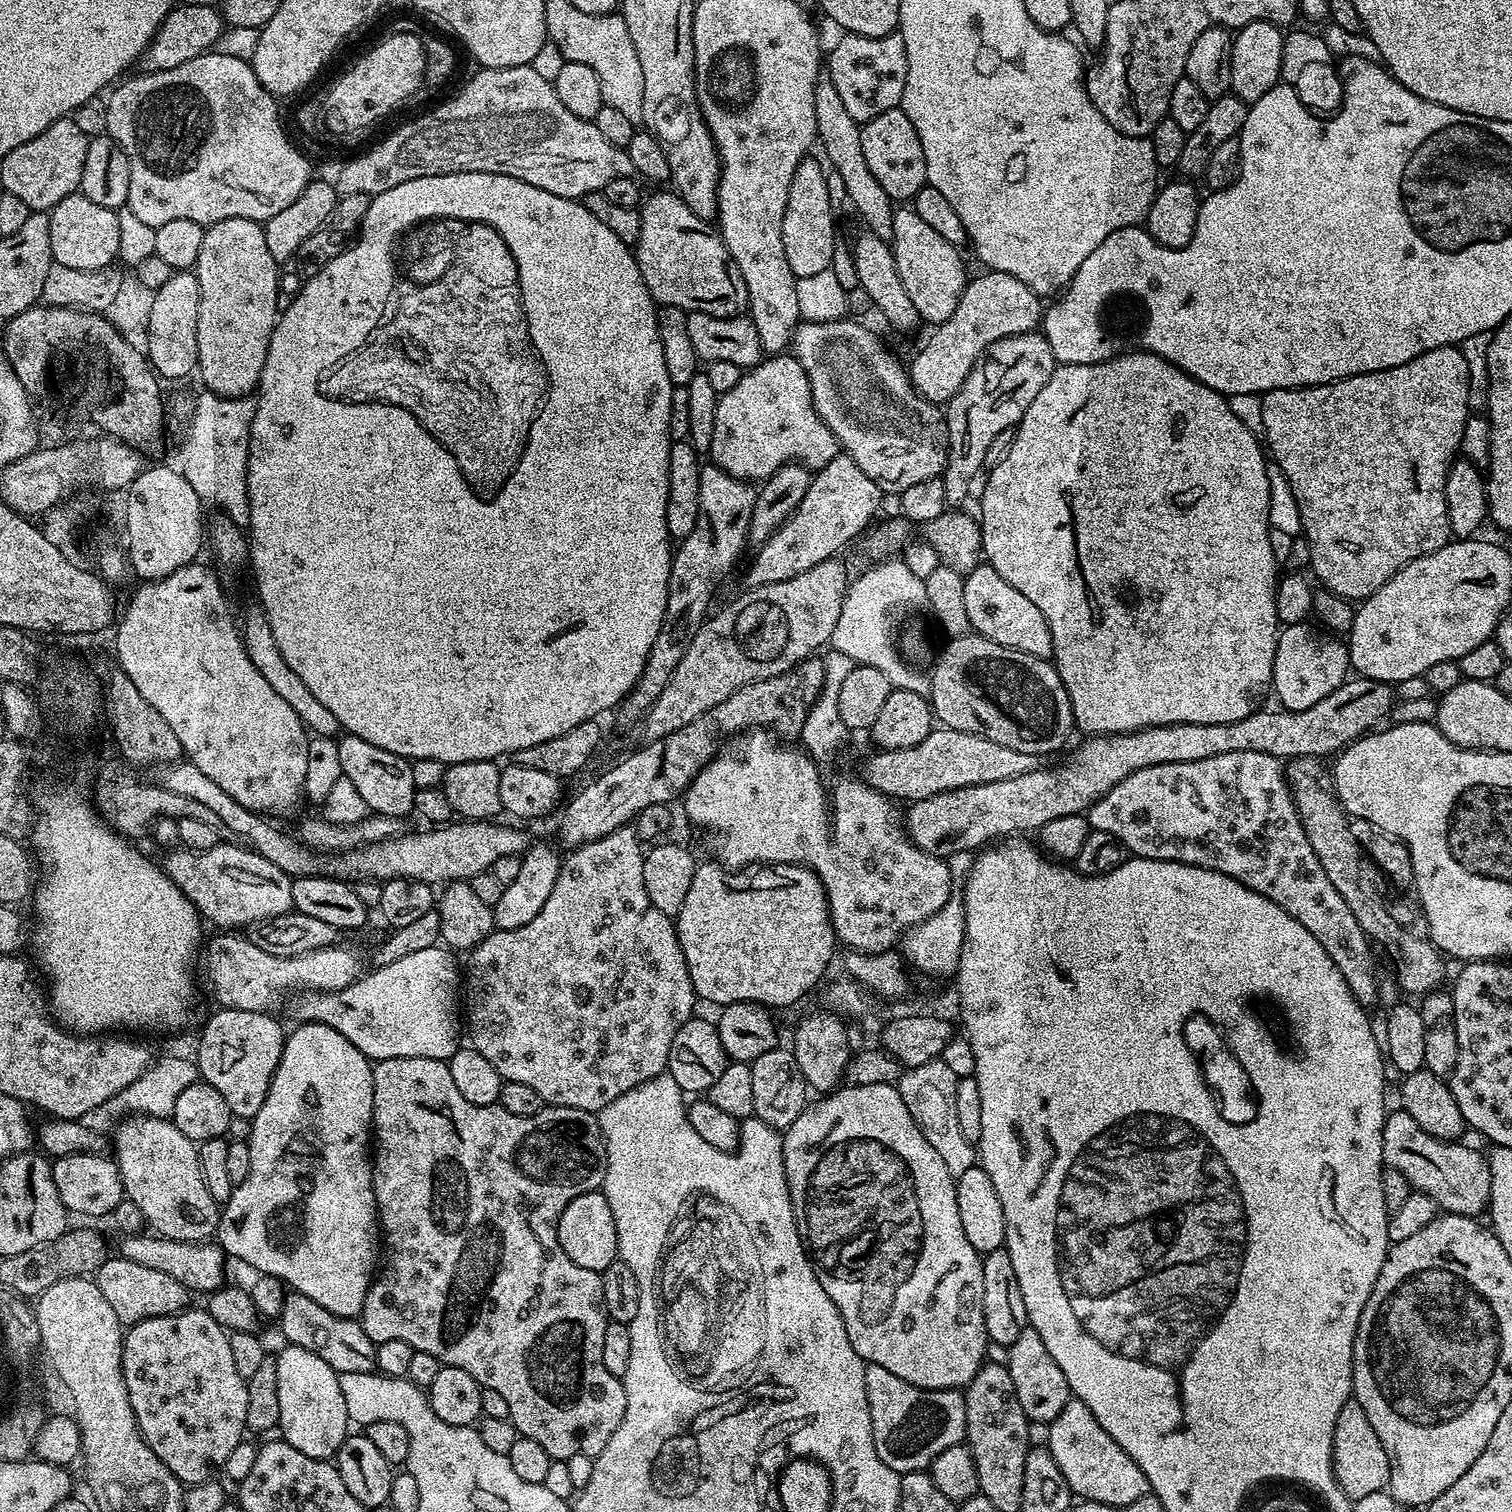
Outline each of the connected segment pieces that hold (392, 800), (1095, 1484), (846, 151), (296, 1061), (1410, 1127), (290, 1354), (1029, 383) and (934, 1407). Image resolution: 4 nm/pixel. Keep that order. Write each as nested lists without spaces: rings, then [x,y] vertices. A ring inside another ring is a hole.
[[[341,735],[336,744],[343,779],[354,782],[354,790],[362,794],[362,802],[366,802],[369,813],[404,818],[407,812],[413,811],[417,789],[414,786],[414,777],[410,775],[412,765],[409,761],[357,736]]]
[[[1069,1398],[1066,1406],[1062,1406],[1062,1414],[1047,1425],[1048,1440],[1046,1447],[1058,1462],[1058,1470],[1062,1470],[1062,1478],[1070,1486],[1070,1490],[1080,1500],[1106,1502],[1114,1510],[1122,1510],[1130,1502],[1149,1495],[1146,1474],[1138,1470],[1138,1462],[1098,1426],[1098,1418],[1090,1414],[1090,1410],[1081,1400]]]
[[[821,74],[814,90],[814,118],[816,119],[816,140],[824,147],[823,159],[832,163],[834,171],[840,175],[840,184],[848,195],[850,203],[856,207],[856,212],[865,223],[867,231],[878,238],[891,241],[894,211],[894,202],[882,190],[882,185],[874,178],[870,166],[866,166],[866,158],[862,155],[862,142],[860,141],[861,125],[850,118],[838,90],[834,90],[834,82],[826,74]]]
[[[301,1023],[287,1033],[284,1042],[284,1053],[276,1067],[274,1078],[268,1087],[266,1098],[258,1110],[258,1114],[251,1117],[252,1133],[246,1136],[246,1143],[250,1150],[250,1174],[232,1189],[232,1196],[224,1203],[220,1210],[220,1221],[216,1227],[215,1243],[220,1245],[225,1257],[241,1260],[253,1268],[253,1273],[273,1276],[283,1282],[293,1292],[306,1294],[306,1298],[314,1298],[318,1306],[330,1310],[330,1314],[359,1317],[362,1306],[366,1302],[368,1287],[372,1285],[374,1273],[378,1268],[378,1253],[381,1251],[382,1236],[378,1231],[378,1213],[376,1211],[376,1195],[372,1185],[372,1162],[370,1155],[370,1137],[372,1130],[372,1111],[374,1110],[374,1078],[373,1065],[367,1056],[350,1042],[338,1030],[325,1024]]]
[[[1389,1111],[1382,1126],[1382,1150],[1387,1167],[1398,1170],[1412,1189],[1426,1194],[1437,1209],[1454,1216],[1479,1217],[1489,1207],[1493,1165],[1483,1151],[1475,1152],[1464,1142],[1439,1140],[1426,1134],[1409,1112]]]
[[[285,1343],[283,1347],[284,1349],[274,1356],[278,1374],[279,1435],[287,1444],[294,1446],[294,1450],[302,1450],[306,1458],[331,1461],[344,1439],[350,1434],[350,1421],[346,1410],[346,1398],[342,1398],[340,1373],[333,1370],[330,1362],[318,1358],[314,1350],[302,1350],[302,1346],[294,1346],[290,1343]]]
[[[1040,330],[998,338],[974,362],[960,389],[948,400],[944,412],[948,427],[948,453],[940,481],[942,486],[946,486],[946,502],[949,506],[963,505],[960,503],[967,498],[972,479],[984,468],[990,442],[994,442],[1002,430],[1015,429],[1030,402],[1038,398],[1038,390],[1050,382],[1057,367],[1050,342],[1046,342]]]
[[[873,1364],[865,1367],[866,1374],[866,1398],[870,1406],[870,1422],[872,1423],[872,1437],[874,1438],[874,1450],[878,1450],[878,1458],[890,1466],[890,1470],[898,1473],[923,1472],[950,1446],[961,1443],[964,1440],[966,1430],[966,1402],[963,1391],[955,1388],[946,1390],[926,1390],[914,1386],[910,1382],[902,1382],[902,1378],[890,1374],[890,1370],[882,1370],[882,1366]]]

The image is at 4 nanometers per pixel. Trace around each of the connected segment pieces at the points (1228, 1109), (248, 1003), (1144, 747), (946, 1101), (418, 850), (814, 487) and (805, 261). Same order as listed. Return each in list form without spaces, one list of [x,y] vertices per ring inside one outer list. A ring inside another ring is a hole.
[[[1192,1015],[1184,1023],[1183,1038],[1189,1049],[1202,1054],[1201,1072],[1204,1073],[1204,1080],[1208,1087],[1215,1094],[1220,1113],[1226,1122],[1230,1122],[1231,1125],[1245,1125],[1246,1122],[1253,1121],[1257,1116],[1259,1105],[1254,1097],[1252,1083],[1246,1070],[1242,1069],[1241,1063],[1238,1062],[1235,1053],[1228,1051],[1219,1028],[1204,1015]]]
[[[240,934],[216,935],[220,936],[203,945],[202,960],[204,956],[204,976],[220,1008],[271,1013],[287,992],[337,992],[355,984],[362,975],[359,954],[347,948],[344,942],[331,944],[329,948],[314,950],[310,954],[275,956],[266,954],[266,950],[257,946],[255,939],[243,940]]]
[[[1348,678],[1326,698],[1309,709],[1297,712],[1257,710],[1238,722],[1182,722],[1113,736],[1088,736],[1081,742],[1080,748],[1074,749],[1053,768],[1041,766],[1026,774],[1018,774],[1016,778],[1002,778],[1002,782],[962,786],[958,790],[913,800],[907,805],[904,826],[919,848],[935,856],[947,858],[955,852],[975,853],[993,842],[1017,834],[1035,833],[1054,819],[1067,815],[1076,818],[1087,813],[1092,803],[1118,786],[1122,778],[1146,766],[1198,762],[1202,758],[1242,750],[1279,756],[1285,761],[1294,760],[1297,756],[1331,757],[1383,725],[1389,719],[1393,705],[1393,685],[1377,680]]]
[[[931,1060],[917,1068],[907,1069],[898,1081],[902,1094],[902,1102],[906,1102],[906,1110],[918,1122],[922,1134],[926,1134],[926,1142],[942,1154],[942,1162],[946,1162],[946,1170],[952,1176],[958,1177],[966,1174],[966,1170],[974,1167],[978,1160],[977,1149],[966,1142],[966,1134],[958,1130],[958,1109],[954,1090],[958,1090],[958,1077],[954,1070],[946,1066],[941,1060]]]
[[[177,762],[175,764],[165,764],[159,769],[160,772],[154,776],[155,783],[166,790],[174,790],[176,794],[186,794],[186,798],[194,798],[194,802],[199,802],[209,808],[218,818],[222,818],[222,829],[225,833],[233,832],[235,839],[241,845],[247,846],[252,851],[257,852],[266,862],[274,862],[278,870],[282,870],[290,877],[298,876],[334,876],[337,880],[356,882],[363,878],[365,881],[374,880],[383,882],[386,880],[397,880],[398,878],[410,878],[426,882],[433,886],[443,886],[451,884],[454,880],[466,880],[471,882],[475,876],[489,871],[498,858],[506,855],[520,856],[528,851],[530,839],[520,828],[511,828],[508,824],[496,824],[500,822],[489,822],[487,820],[469,820],[467,822],[449,822],[443,826],[429,827],[429,832],[408,832],[405,831],[399,836],[391,836],[389,840],[364,844],[361,848],[352,848],[349,852],[315,852],[299,838],[286,836],[280,829],[271,824],[271,819],[265,818],[261,813],[252,812],[250,809],[234,802],[220,786],[215,785],[198,766],[187,762]]]
[[[847,454],[835,456],[826,467],[819,469],[810,482],[810,490],[806,490],[806,498],[798,502],[798,506],[786,518],[786,522],[770,539],[755,549],[756,557],[748,568],[748,584],[773,584],[786,582],[786,578],[794,578],[810,566],[818,566],[818,562],[833,559],[854,536],[858,535],[868,523],[877,519],[876,511],[880,508],[882,493],[880,487],[861,470],[858,462],[854,462]]]
[[[804,157],[796,168],[791,178],[786,211],[782,220],[782,246],[785,249],[786,262],[797,279],[810,277],[831,267],[836,248],[830,188],[820,166],[821,161],[813,158]]]

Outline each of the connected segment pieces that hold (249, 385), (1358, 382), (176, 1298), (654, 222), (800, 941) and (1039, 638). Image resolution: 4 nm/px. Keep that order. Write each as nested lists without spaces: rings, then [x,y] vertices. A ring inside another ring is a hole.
[[[226,218],[222,222],[209,224],[205,227],[202,250],[198,250],[194,271],[198,278],[198,294],[200,295],[198,298],[198,358],[196,359],[196,367],[198,369],[198,377],[200,376],[201,382],[204,383],[203,387],[207,391],[226,398],[234,398],[235,396],[251,397],[257,391],[260,375],[262,374],[262,366],[266,366],[266,350],[270,346],[272,331],[278,319],[276,295],[280,292],[280,276],[276,273],[276,268],[278,268],[278,262],[270,254],[270,250],[266,246],[266,234],[257,221],[247,220],[246,218]]]
[[[1459,347],[1435,348],[1426,350],[1426,354],[1418,354],[1410,362],[1402,362],[1402,366],[1394,366],[1381,372],[1367,372],[1351,376],[1345,380],[1335,380],[1329,384],[1315,384],[1313,388],[1279,388],[1261,395],[1263,443],[1270,453],[1270,460],[1279,468],[1289,483],[1290,490],[1297,500],[1301,512],[1302,534],[1308,539],[1310,546],[1310,572],[1321,580],[1327,591],[1333,592],[1343,600],[1363,602],[1373,596],[1381,586],[1402,566],[1414,562],[1414,558],[1422,558],[1443,544],[1449,543],[1452,531],[1448,525],[1448,507],[1446,506],[1446,478],[1453,460],[1460,452],[1460,443],[1464,427],[1470,415],[1468,407],[1468,367],[1466,358],[1462,358]]]
[[[109,1258],[94,1274],[98,1290],[102,1290],[102,1298],[110,1302],[114,1314],[118,1314],[121,1325],[131,1326],[146,1318],[169,1316],[175,1312],[185,1311],[189,1303],[189,1289],[182,1287],[170,1274],[162,1274],[162,1270],[150,1270],[150,1266],[138,1266],[138,1262],[130,1262],[123,1258]]]
[[[675,191],[656,192],[641,203],[640,229],[634,245],[638,270],[660,306],[678,306],[683,312],[735,316],[748,306],[746,282],[726,250],[719,231],[698,218]],[[712,227],[712,228],[711,228]]]
[[[697,863],[686,902],[674,918],[697,997],[715,1006],[734,1002],[765,1006],[798,1003],[823,978],[838,949],[822,882],[801,864],[758,864],[729,870],[723,864],[707,863]]]
[[[986,562],[979,564],[975,570],[964,576],[965,590],[963,604],[966,606],[967,617],[971,631],[982,638],[990,638],[990,642],[998,642],[998,646],[1010,646],[1010,650],[1022,650],[1022,654],[1030,654],[1039,660],[1052,660],[1052,639],[1050,626],[1034,606],[994,570]]]

